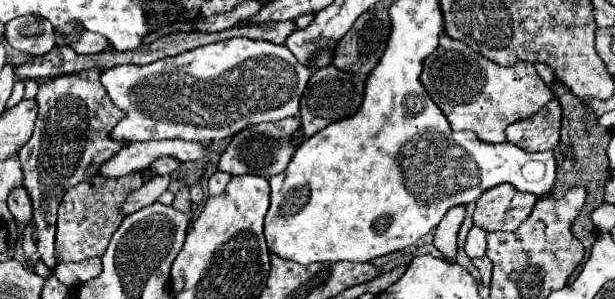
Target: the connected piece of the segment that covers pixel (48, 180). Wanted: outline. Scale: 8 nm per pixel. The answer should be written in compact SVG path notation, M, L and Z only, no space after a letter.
M91 68L71 74L61 74L39 86L35 96L39 104L39 116L31 140L25 144L23 186L33 202L33 220L37 230L37 248L41 260L47 266L55 266L55 222L57 208L63 194L79 182L85 182L99 174L105 160L111 160L125 144L111 138L111 130L125 118L125 112L115 108L113 100L101 84L103 68Z

